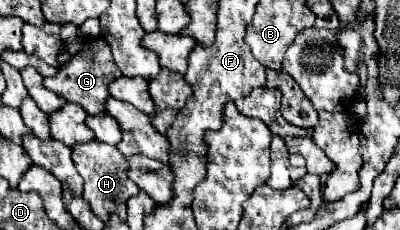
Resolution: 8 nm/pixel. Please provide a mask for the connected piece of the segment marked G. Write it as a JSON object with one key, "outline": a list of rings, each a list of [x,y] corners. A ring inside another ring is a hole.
{"outline":[[[99,36],[99,38],[89,38],[83,44],[81,52],[77,56],[73,56],[65,66],[59,68],[57,76],[43,80],[43,86],[47,86],[49,90],[55,90],[55,94],[63,96],[67,102],[75,102],[87,114],[95,116],[95,114],[103,114],[105,100],[109,98],[107,86],[109,86],[109,82],[113,82],[119,76],[121,76],[121,70],[115,66],[107,42]]]}

